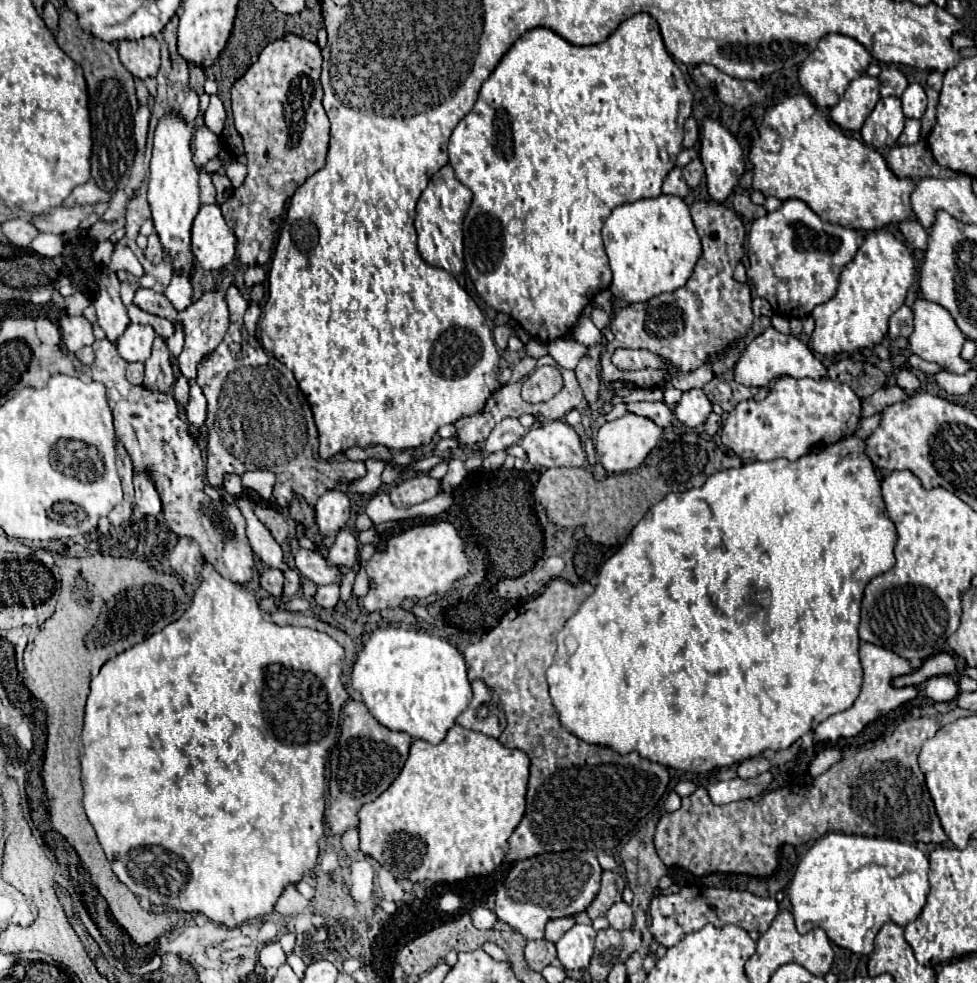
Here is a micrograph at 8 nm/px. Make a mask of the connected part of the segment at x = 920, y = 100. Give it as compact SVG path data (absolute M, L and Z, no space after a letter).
M912 83L906 87L902 95L902 111L906 117L920 119L926 111L926 93L918 83Z

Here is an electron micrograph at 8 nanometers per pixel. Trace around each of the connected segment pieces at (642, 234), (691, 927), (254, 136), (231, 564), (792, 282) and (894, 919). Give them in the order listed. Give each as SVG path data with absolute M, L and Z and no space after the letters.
M660 195L618 205L602 227L602 239L614 275L610 291L616 299L626 303L640 303L660 293L676 291L690 279L702 255L690 209L676 195Z
M684 887L678 893L652 897L648 929L658 945L674 947L676 943L680 943L678 937L698 931L706 923L712 923L714 927L738 925L748 933L750 931L764 933L776 915L778 915L776 899L762 899L752 895L750 891L732 891L732 889L718 889L718 887L710 887L710 889Z
M288 33L268 43L258 55L258 61L232 85L234 127L244 141L248 177L222 205L222 215L236 235L238 259L244 265L264 265L270 259L290 197L326 163L330 121L322 107L320 65L320 47Z
M94 341L94 363L90 377L108 389L108 403L114 415L116 439L126 447L134 473L148 471L162 501L166 525L178 537L192 537L198 541L204 561L210 563L222 577L244 587L252 579L254 551L246 537L246 521L236 505L214 503L204 493L204 461L196 439L188 433L188 425L178 417L178 405L172 393L154 393L132 385L126 379L126 361L116 355L116 347L108 341Z
M788 199L780 209L752 223L748 231L748 277L758 297L766 299L774 313L802 319L816 305L832 299L844 265L854 259L862 241L860 231L826 223L804 201Z
M826 833L798 863L788 897L798 933L822 927L838 947L870 955L880 927L886 923L904 927L914 921L926 905L928 891L928 859L912 843Z

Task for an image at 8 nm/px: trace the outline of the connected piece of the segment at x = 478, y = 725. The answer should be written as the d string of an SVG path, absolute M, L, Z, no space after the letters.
M480 679L472 683L472 693L474 693L474 697L472 697L468 709L464 713L460 713L456 723L462 725L464 729L478 731L478 733L498 739L506 727L506 717L500 707L500 701L494 701L496 695Z

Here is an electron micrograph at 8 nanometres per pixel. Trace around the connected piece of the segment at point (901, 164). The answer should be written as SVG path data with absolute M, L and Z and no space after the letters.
M918 141L916 145L906 145L906 147L896 145L890 149L886 161L898 177L910 177L914 181L926 177L936 177L936 179L944 177L944 171L930 155L930 147L926 145L926 141Z

